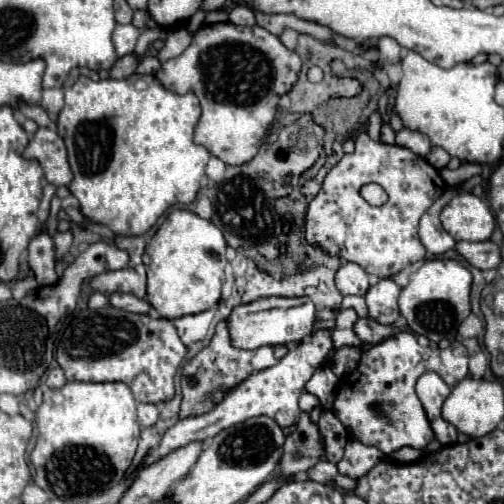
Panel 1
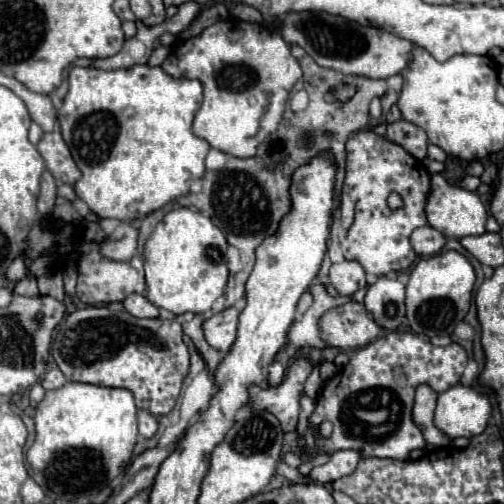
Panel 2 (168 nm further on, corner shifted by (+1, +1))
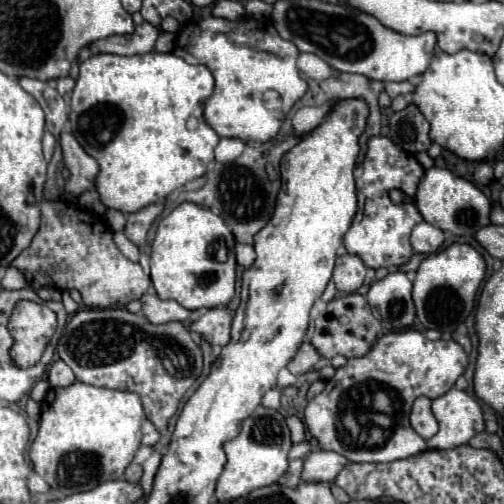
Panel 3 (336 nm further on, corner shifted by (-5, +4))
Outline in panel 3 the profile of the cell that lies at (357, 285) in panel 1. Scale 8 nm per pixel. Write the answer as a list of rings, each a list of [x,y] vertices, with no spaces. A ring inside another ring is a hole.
[[[344,254],[336,258],[336,266],[334,266],[334,284],[340,292],[356,292],[366,278],[366,266],[358,256],[352,254]]]

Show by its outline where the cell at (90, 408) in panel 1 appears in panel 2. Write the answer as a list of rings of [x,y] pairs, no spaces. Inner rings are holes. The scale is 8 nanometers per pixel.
[[[66,383],[56,391],[46,391],[46,397],[36,407],[36,441],[26,453],[26,461],[32,469],[32,479],[52,501],[72,501],[78,497],[98,495],[104,487],[112,485],[114,479],[128,467],[132,451],[138,439],[136,405],[134,395],[118,387],[102,387],[88,383]]]

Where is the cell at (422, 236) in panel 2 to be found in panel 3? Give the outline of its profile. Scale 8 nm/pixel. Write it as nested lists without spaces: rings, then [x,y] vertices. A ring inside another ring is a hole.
[[[428,222],[416,224],[416,228],[412,230],[412,236],[410,236],[410,244],[412,244],[414,252],[420,252],[420,254],[436,254],[440,250],[442,242],[444,242],[444,232]]]

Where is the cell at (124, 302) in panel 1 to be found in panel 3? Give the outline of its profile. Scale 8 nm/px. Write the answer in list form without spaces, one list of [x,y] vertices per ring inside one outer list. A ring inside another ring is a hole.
[[[144,294],[140,298],[142,312],[152,324],[166,324],[166,322],[184,322],[190,318],[190,310],[182,308],[174,300],[160,300],[156,294]]]

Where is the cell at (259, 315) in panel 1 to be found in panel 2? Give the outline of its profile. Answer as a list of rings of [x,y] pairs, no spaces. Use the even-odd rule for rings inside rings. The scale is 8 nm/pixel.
[[[228,307],[228,309],[220,311],[218,315],[206,319],[206,323],[204,323],[206,341],[214,349],[218,349],[222,355],[226,355],[230,351],[230,347],[234,345],[236,331],[238,331],[238,315],[240,315],[238,307]]]

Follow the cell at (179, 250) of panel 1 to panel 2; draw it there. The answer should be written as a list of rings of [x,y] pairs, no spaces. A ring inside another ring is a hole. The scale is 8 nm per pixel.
[[[188,207],[172,209],[152,231],[144,245],[144,272],[148,299],[174,315],[206,313],[224,295],[228,281],[226,237],[202,213]]]

